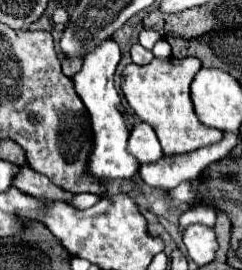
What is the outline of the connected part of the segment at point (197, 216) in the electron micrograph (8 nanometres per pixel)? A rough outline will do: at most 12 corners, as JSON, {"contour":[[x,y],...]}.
{"contour":[[198,204],[180,216],[180,230],[190,224],[214,226],[216,212]]}

